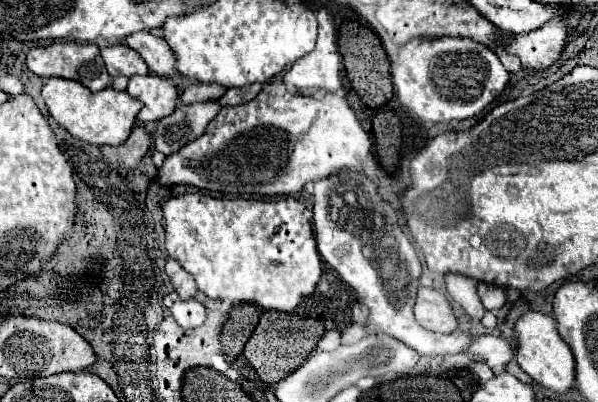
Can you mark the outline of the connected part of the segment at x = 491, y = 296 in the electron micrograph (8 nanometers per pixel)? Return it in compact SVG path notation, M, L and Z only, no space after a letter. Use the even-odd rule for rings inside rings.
M478 283L478 295L480 295L484 309L488 309L488 311L500 309L506 301L506 289L496 287L496 285L488 285L488 283Z

